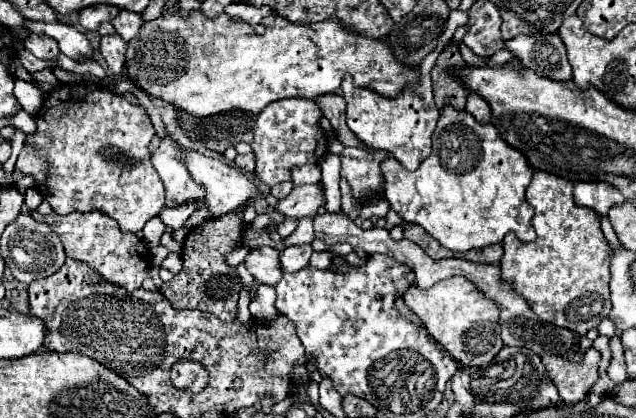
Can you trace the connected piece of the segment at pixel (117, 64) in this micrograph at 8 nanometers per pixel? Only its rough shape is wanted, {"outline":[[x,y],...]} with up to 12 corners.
{"outline":[[118,34],[100,40],[100,52],[110,72],[120,74],[126,42]]}

